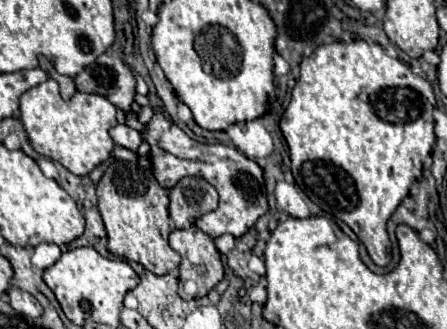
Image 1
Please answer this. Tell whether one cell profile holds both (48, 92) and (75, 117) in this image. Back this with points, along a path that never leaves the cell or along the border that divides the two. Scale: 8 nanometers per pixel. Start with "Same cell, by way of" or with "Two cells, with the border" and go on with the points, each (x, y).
Same cell, by way of (60, 106)

